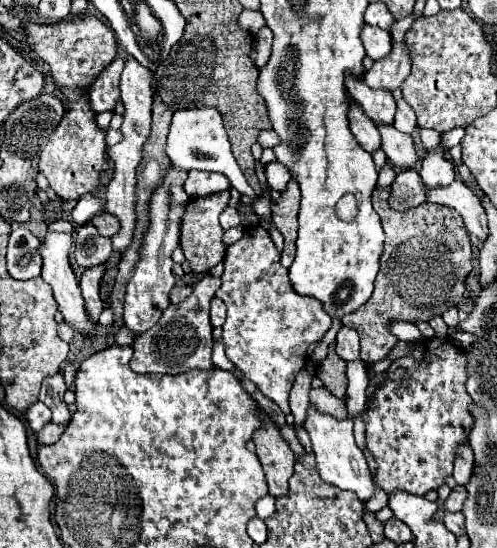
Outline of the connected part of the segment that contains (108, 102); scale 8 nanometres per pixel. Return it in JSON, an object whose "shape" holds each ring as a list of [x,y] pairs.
{"shape":[[[116,57],[89,87],[87,87],[87,99],[89,107],[95,115],[103,111],[115,111],[115,105],[121,101],[119,91],[119,75],[124,68],[124,61]]]}

